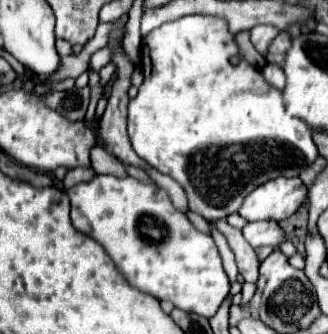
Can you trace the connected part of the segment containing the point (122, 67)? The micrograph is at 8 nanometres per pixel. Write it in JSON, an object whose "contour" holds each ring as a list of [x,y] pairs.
{"contour":[[[121,47],[115,51],[111,61],[117,65],[117,75],[111,83],[107,109],[99,121],[99,133],[103,139],[103,149],[107,153],[115,155],[125,165],[149,171],[151,169],[149,163],[147,165],[143,163],[143,159],[133,151],[131,141],[127,137],[127,103],[129,103],[127,89],[131,85],[129,77],[133,73],[133,65],[127,61]]]}

